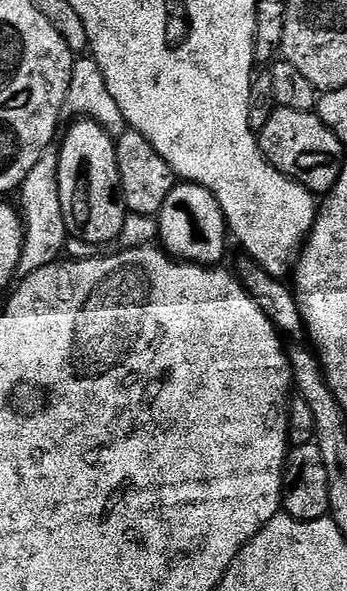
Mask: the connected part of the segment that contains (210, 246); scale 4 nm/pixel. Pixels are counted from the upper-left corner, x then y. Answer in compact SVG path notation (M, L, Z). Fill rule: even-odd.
M179 181L164 208L156 215L161 249L180 262L192 262L195 266L218 266L226 254L228 227L226 217L212 192L194 182Z

